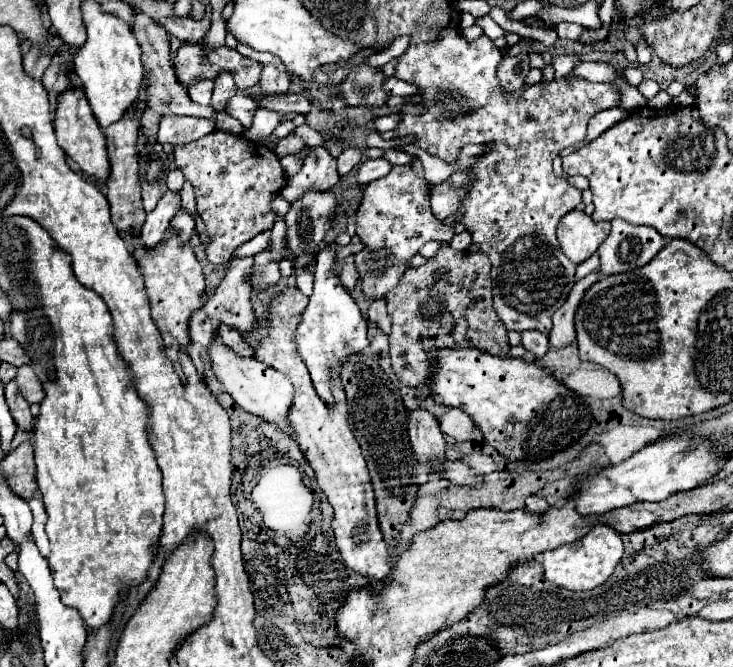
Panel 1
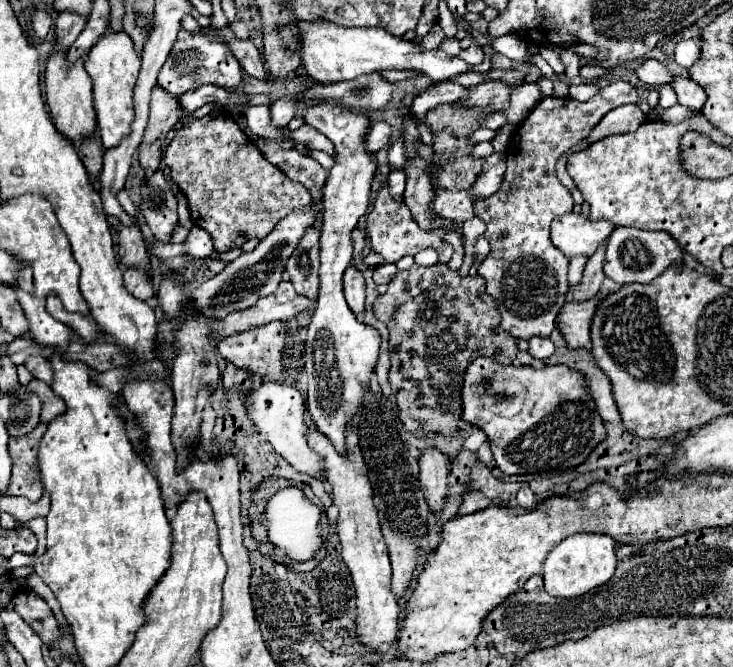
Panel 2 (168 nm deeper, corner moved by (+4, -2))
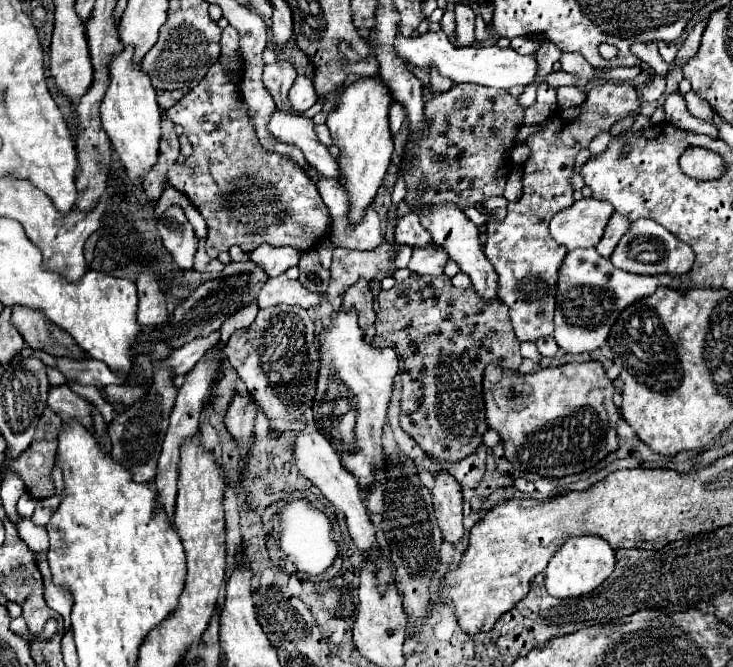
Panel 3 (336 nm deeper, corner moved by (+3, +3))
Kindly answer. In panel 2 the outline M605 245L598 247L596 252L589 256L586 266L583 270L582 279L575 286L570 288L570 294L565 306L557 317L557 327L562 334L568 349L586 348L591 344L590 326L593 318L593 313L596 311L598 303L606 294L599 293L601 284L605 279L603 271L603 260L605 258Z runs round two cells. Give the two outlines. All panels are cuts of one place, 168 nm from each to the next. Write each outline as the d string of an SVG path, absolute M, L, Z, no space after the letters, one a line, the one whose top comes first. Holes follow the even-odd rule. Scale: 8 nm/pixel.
M602 245L598 247L592 256L588 257L582 279L578 284L570 288L569 298L572 303L580 304L588 299L595 298L599 294L601 284L605 279L603 271L605 250L605 245Z
M599 293L595 298L575 304L568 298L557 317L557 327L568 349L586 348L591 344L590 326L598 303L606 294Z

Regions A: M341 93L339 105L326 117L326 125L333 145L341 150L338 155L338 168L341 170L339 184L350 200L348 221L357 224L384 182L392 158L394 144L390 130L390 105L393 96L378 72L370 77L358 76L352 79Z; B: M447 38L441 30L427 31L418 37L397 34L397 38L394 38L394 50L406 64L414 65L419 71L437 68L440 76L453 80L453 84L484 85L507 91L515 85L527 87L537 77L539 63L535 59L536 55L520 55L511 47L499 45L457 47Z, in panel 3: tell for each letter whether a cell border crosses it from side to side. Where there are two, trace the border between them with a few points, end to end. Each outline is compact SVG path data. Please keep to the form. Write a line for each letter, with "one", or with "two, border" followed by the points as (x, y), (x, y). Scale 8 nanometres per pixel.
A: one
B: one

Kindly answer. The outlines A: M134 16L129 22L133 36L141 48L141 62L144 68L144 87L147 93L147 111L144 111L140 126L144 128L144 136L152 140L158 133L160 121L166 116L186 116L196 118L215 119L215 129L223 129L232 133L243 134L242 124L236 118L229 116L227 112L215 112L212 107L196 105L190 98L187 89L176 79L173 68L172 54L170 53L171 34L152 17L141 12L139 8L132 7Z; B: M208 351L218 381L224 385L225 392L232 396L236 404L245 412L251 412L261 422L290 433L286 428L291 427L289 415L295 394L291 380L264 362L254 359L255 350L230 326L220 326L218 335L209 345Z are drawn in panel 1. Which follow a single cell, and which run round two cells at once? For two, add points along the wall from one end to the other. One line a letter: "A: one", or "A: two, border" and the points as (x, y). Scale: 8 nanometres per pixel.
A: one
B: two, border (216, 335), (225, 347), (228, 347), (237, 355), (252, 357)

